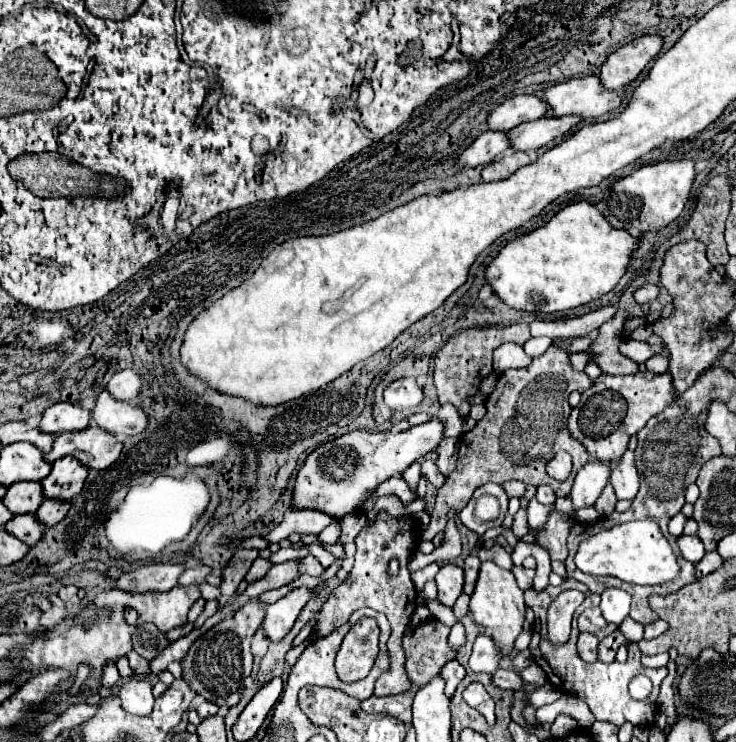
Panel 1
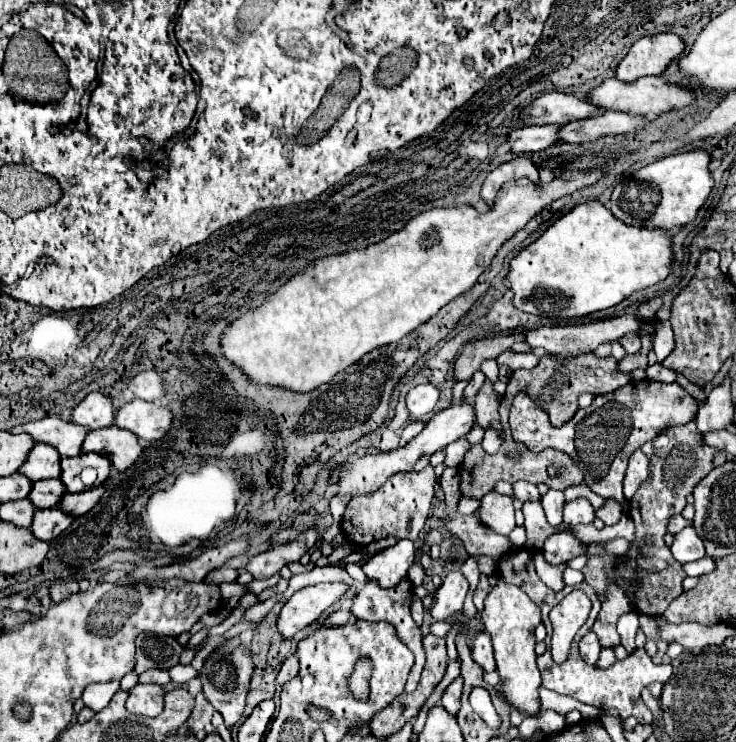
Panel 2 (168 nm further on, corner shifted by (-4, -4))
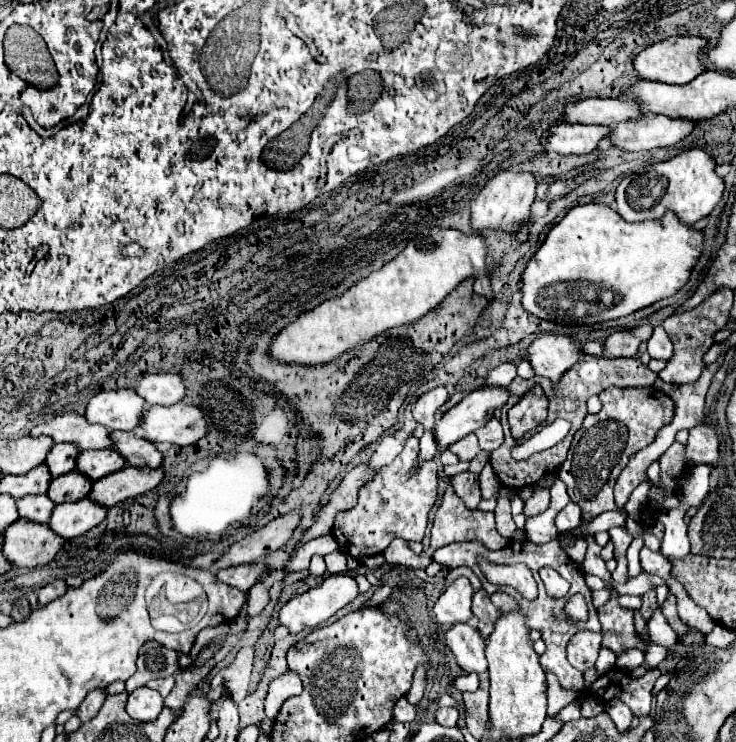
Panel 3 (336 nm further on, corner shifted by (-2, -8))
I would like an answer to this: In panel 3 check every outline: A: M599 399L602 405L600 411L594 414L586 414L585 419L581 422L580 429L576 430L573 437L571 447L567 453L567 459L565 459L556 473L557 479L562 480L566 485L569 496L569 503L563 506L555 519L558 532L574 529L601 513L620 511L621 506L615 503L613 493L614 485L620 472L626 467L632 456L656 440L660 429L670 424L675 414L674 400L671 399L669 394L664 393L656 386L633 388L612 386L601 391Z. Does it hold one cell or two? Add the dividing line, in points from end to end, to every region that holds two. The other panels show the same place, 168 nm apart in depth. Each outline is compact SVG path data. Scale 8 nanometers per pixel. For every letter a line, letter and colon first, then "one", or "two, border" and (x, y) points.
A: two, border (569, 500), (573, 500), (581, 508), (583, 521)

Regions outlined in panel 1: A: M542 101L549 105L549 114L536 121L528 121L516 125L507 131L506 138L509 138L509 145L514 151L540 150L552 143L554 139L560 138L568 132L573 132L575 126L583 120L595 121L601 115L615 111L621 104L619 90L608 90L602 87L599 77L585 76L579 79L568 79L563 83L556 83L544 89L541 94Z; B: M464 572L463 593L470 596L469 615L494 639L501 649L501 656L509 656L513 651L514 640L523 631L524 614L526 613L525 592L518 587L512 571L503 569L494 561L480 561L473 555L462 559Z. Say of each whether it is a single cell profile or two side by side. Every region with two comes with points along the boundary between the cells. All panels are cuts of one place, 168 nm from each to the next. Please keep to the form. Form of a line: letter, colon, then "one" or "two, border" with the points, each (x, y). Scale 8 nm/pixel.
A: two, border (547, 115), (577, 115), (583, 119)
B: two, border (481, 561), (476, 579), (470, 596)

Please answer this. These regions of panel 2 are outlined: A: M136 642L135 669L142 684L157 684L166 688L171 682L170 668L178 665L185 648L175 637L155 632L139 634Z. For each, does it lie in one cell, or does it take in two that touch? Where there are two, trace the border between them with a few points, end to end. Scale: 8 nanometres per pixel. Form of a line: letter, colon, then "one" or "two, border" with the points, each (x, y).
A: two, border (167, 670), (149, 668), (139, 675)

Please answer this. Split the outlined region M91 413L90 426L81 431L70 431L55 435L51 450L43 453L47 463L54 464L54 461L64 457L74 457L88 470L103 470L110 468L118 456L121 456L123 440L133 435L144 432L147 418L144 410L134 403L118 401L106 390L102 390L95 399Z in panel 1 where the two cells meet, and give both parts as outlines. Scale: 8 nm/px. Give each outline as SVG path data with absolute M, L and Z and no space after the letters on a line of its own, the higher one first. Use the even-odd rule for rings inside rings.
M106 390L95 399L91 413L91 426L100 427L123 441L144 432L147 418L144 410L134 403L118 401Z
M90 425L81 431L56 434L51 450L43 453L43 458L54 464L58 459L74 457L88 470L103 470L118 460L122 448L123 442L116 435Z

